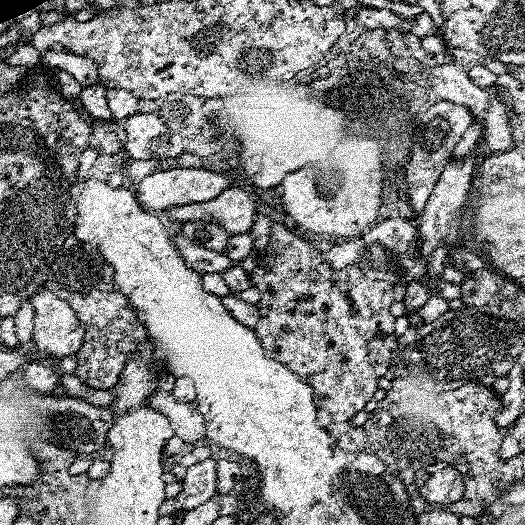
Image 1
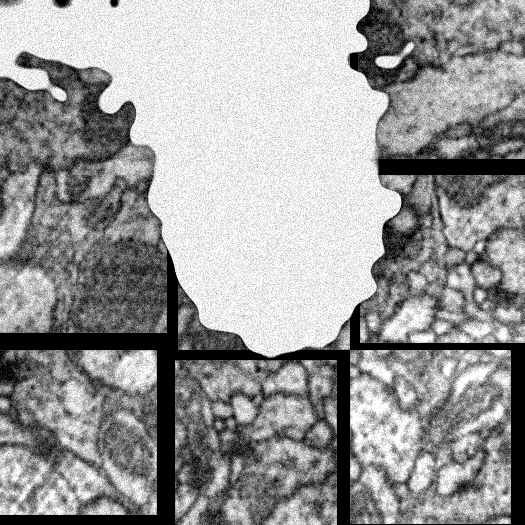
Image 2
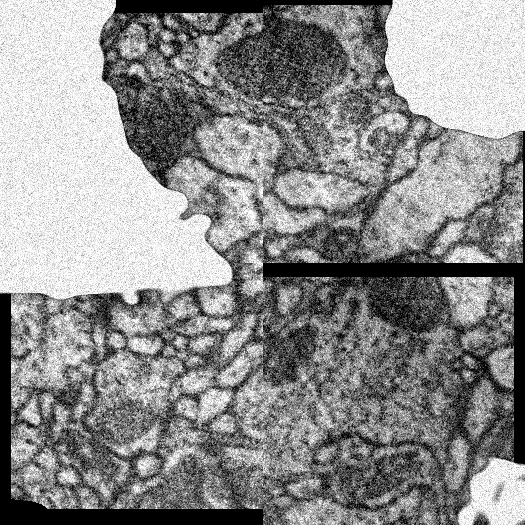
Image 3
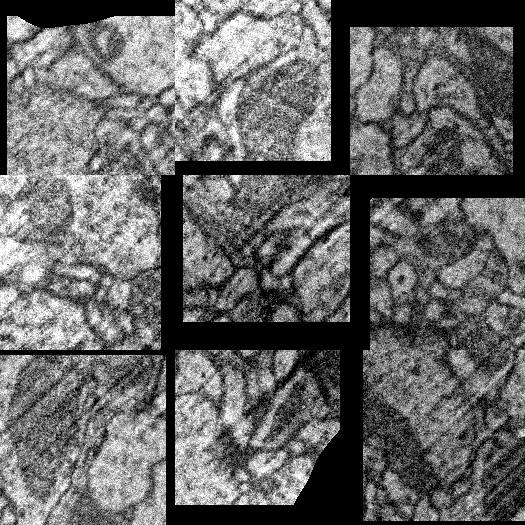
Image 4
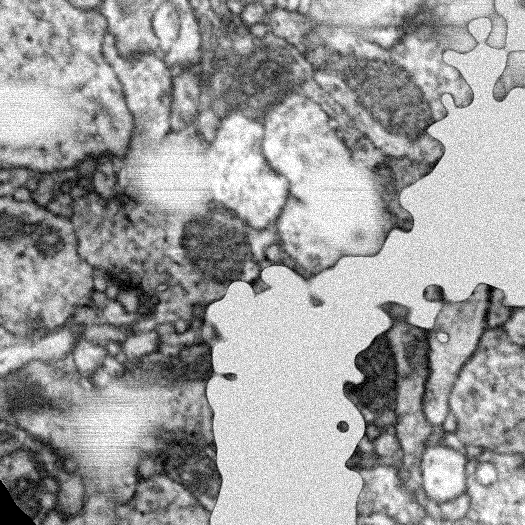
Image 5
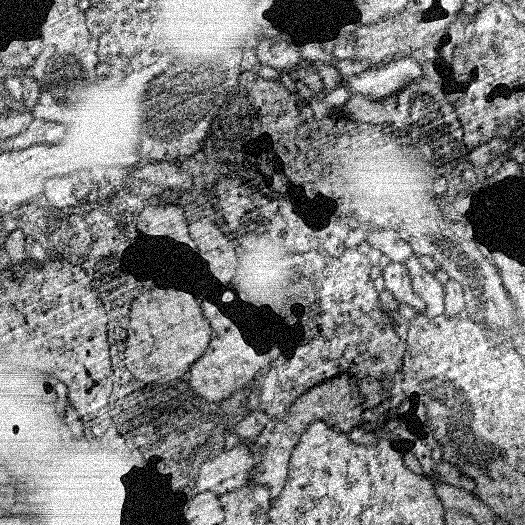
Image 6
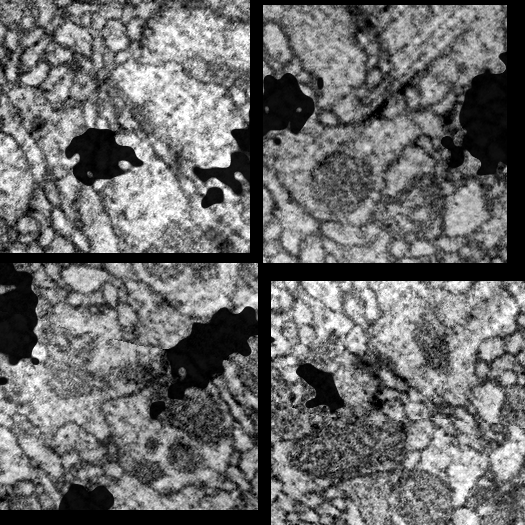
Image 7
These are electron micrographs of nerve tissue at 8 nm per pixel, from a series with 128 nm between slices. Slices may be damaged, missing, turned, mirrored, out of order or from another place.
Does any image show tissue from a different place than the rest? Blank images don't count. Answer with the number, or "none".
7

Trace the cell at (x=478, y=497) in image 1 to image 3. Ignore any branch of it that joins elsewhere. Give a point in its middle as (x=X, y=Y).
(x=131, y=389)

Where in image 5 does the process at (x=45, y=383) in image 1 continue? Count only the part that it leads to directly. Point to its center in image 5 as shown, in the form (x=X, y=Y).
(x=443, y=469)

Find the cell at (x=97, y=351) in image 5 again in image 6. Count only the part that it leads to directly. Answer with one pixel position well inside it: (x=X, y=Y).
(x=454, y=296)

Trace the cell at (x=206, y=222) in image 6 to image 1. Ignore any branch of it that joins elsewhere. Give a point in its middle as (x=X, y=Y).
(x=235, y=209)

